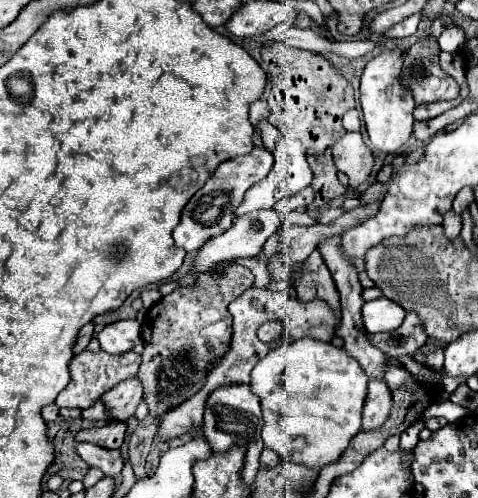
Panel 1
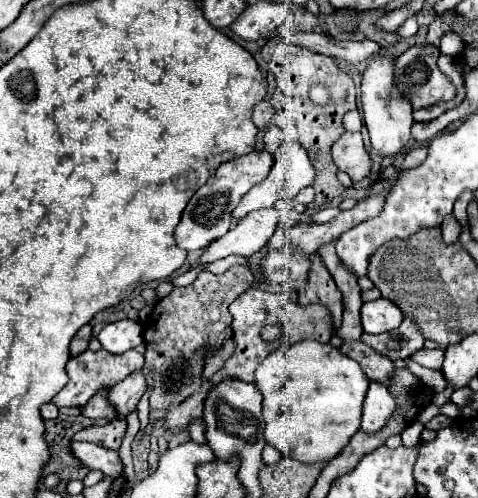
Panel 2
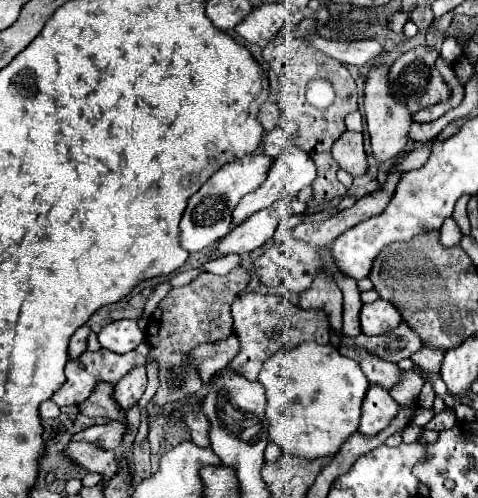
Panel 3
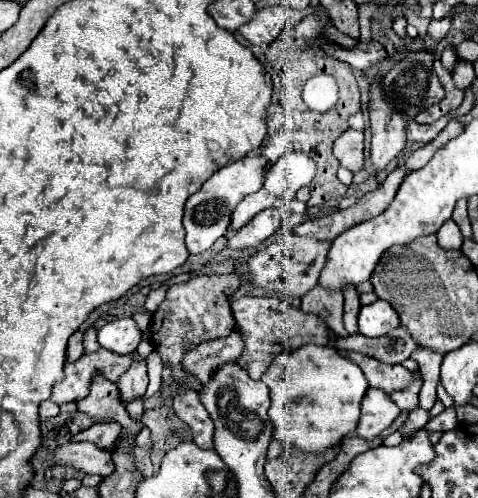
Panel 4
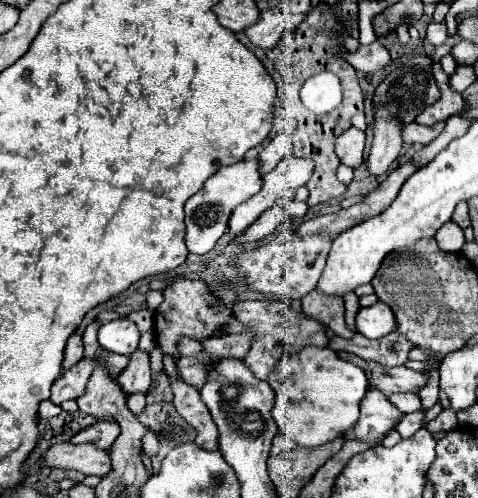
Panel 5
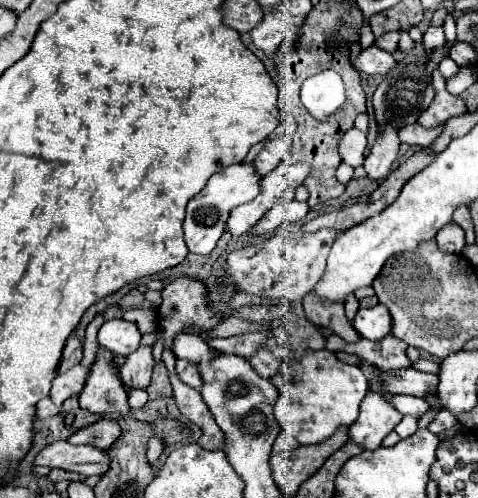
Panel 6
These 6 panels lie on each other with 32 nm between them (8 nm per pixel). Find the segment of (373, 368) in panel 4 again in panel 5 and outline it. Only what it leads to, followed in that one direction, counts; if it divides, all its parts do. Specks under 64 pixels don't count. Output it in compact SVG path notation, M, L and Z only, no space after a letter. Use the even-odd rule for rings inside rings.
M338 352L338 354L344 356L344 360L360 366L366 372L370 384L374 388L380 388L386 396L390 396L394 392L420 392L428 380L424 372L414 372L414 370L408 370L406 366L384 368L376 362L366 362L364 358L360 358L356 354L348 352Z

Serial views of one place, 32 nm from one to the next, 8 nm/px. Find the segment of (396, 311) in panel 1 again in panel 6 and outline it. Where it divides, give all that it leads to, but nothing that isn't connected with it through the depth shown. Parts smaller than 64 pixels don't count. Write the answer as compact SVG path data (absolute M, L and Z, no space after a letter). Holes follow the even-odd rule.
M382 304L360 308L354 318L354 328L360 336L368 340L380 340L392 332L392 316Z

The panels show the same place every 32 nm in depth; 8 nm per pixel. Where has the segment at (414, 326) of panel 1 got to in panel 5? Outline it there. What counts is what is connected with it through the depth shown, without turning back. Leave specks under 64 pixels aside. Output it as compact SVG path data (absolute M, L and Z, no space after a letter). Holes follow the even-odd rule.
M390 332L384 338L370 340L362 334L354 334L352 340L344 340L334 336L328 344L332 350L346 350L362 356L364 360L374 360L382 366L402 366L408 360L408 352L414 348L412 342L406 340L406 336L400 336L400 332Z

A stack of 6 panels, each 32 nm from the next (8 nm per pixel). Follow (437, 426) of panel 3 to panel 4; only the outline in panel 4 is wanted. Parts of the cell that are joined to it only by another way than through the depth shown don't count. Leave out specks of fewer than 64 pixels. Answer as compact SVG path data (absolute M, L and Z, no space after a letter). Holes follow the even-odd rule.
M446 408L442 414L434 416L424 428L428 432L446 432L446 430L452 430L458 426L458 420L456 420L456 410L454 408Z

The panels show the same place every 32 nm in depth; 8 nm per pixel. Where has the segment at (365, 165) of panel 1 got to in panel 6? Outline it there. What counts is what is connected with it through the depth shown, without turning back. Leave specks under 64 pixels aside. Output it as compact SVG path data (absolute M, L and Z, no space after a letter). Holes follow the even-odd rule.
M350 128L338 144L338 154L342 162L356 168L356 166L362 166L364 162L364 148L366 148L366 132L358 128Z

